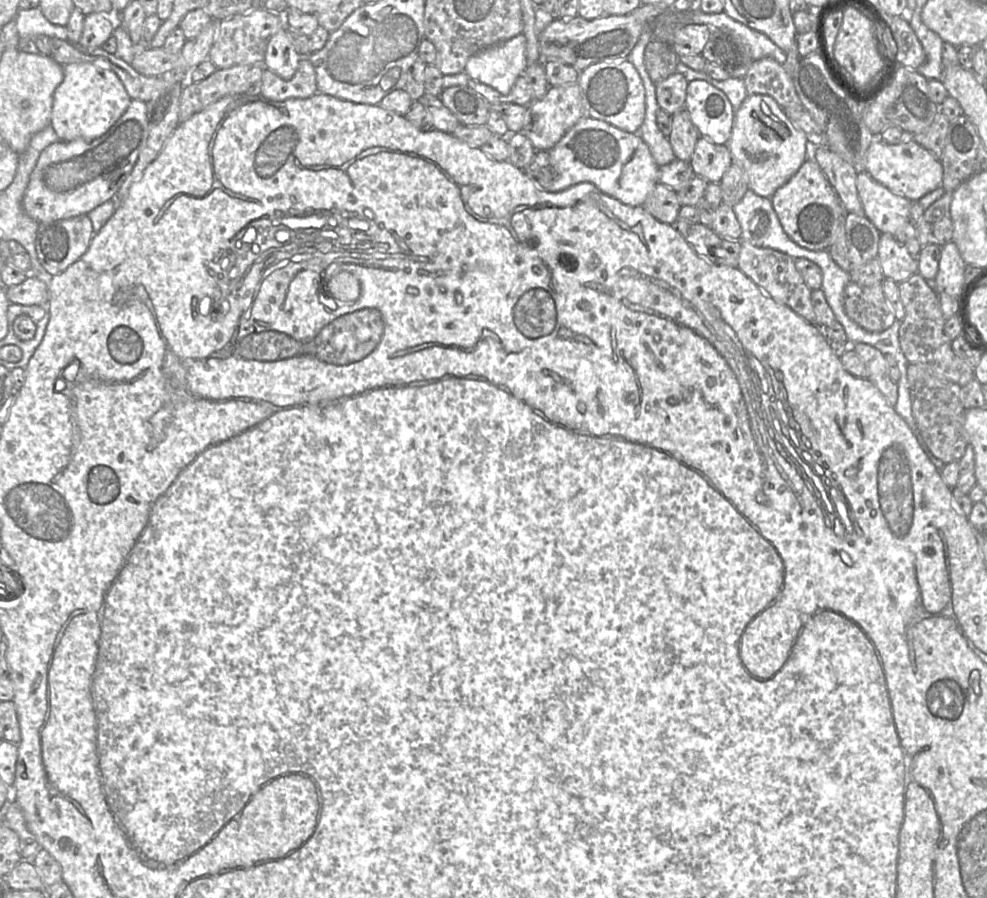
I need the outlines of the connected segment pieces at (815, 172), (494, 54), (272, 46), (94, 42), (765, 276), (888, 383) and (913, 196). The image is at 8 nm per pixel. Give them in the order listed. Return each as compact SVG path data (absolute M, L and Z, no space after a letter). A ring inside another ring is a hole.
M808 158L797 173L771 197L785 233L799 246L812 251L828 250L846 211L819 165Z
M523 33L471 56L463 72L507 95L527 67L527 41Z
M286 27L270 38L263 66L282 79L290 80L295 75L301 58L289 39Z
M114 7L109 15L101 13L85 15L83 31L78 44L86 48L101 48L112 37L116 20Z
M741 241L737 268L758 285L776 302L792 309L796 314L811 324L816 324L816 317L811 300L812 290L795 267L795 259L787 254L771 249L756 247Z
M865 343L851 344L851 348L864 362L868 379L881 391L889 405L894 408L898 399L898 384L889 375L884 354Z
M877 138L863 158L863 169L859 170L865 170L887 189L910 201L918 201L924 195L942 186L943 168L940 160L914 140L890 145Z

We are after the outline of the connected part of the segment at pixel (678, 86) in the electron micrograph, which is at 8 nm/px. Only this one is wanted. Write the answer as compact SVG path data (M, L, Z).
M676 72L655 85L659 107L670 116L685 109L688 81Z

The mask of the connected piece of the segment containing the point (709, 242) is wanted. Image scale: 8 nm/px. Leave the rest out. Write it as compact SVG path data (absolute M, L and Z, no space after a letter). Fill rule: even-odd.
M678 219L674 226L695 252L704 259L711 258L711 249L718 246L723 239L712 228L701 223L691 223Z

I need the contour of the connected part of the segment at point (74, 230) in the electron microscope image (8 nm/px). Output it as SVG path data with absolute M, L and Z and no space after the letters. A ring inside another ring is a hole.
M87 215L39 223L36 251L47 276L60 274L88 249L95 232Z

